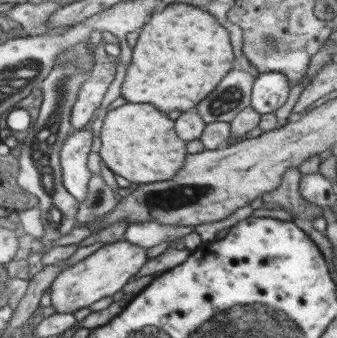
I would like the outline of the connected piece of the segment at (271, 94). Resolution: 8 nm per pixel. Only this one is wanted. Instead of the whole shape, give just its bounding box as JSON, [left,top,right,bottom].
[250,72,291,114]

